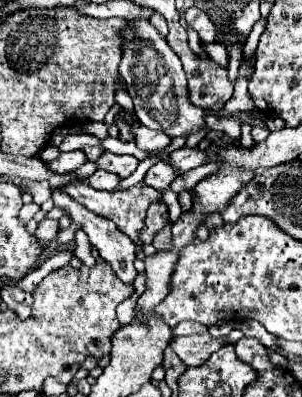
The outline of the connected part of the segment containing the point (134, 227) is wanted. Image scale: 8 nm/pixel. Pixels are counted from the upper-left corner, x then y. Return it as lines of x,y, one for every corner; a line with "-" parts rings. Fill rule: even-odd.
67,183
67,185
63,185
61,189
63,189
65,193
69,193
69,195
71,195
75,201
79,201
81,205
85,205
87,209
91,209
93,213
111,219
111,221
113,221
125,235
129,235
139,247
141,247
143,243
137,241
137,235
139,235
139,231
141,231
141,225
143,225
143,219
145,219
145,211
147,211
147,207
149,207
153,201
161,201
161,197
163,197
161,191
157,191
155,187
145,185
145,183
139,183
139,185
135,185
135,187
131,187
131,189
125,189
125,191
97,191
97,189
89,187
87,183
83,183
83,185
81,185
81,183

